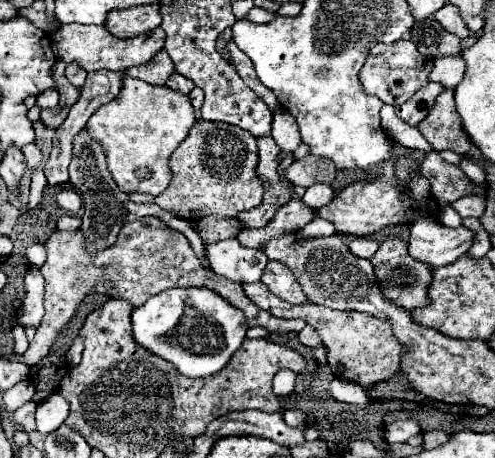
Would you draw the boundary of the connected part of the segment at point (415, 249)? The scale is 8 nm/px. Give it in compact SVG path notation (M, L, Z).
M419 218L419 222L411 224L409 254L415 260L439 268L463 256L473 242L475 232L465 226L449 228L435 218Z

